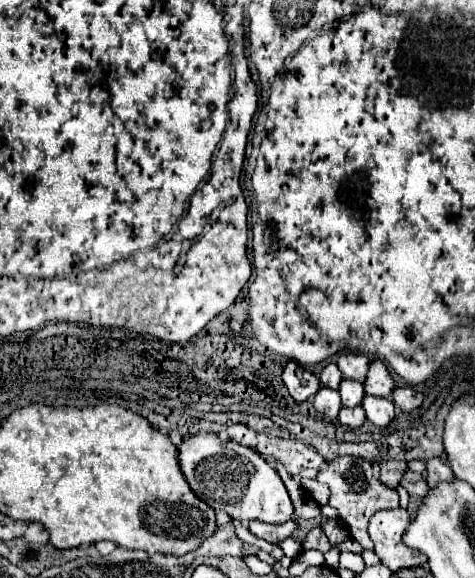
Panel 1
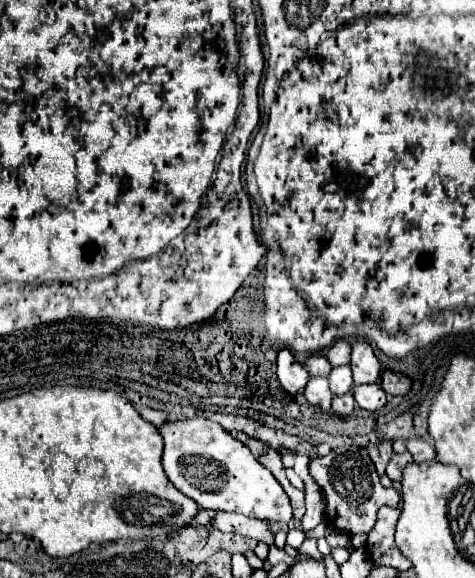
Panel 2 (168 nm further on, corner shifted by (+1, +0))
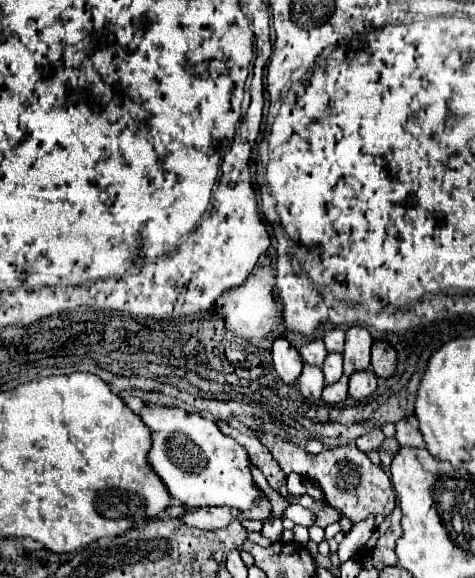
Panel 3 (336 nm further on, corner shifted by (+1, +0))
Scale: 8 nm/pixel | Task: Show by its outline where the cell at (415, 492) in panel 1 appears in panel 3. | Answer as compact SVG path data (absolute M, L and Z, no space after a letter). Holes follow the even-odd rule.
M394 437L385 438L385 441L383 441L378 450L382 464L389 467L399 449L400 445Z

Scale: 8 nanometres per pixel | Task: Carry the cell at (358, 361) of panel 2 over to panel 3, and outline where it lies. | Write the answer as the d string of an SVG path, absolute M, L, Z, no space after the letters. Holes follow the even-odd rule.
M359 325L347 329L345 351L343 351L343 367L347 377L357 371L367 371L371 367L371 345L373 339L367 329Z

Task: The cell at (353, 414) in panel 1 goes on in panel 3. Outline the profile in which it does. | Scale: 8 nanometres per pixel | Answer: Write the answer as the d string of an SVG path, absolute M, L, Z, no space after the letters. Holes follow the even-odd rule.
M343 375L337 383L333 383L333 385L327 385L325 389L323 389L323 401L327 403L327 405L343 405L345 401L347 401L347 397L349 397L349 393L347 393L347 377Z

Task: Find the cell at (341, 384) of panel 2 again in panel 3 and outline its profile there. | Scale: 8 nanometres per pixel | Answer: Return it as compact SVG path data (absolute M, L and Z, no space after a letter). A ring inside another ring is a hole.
M327 355L325 359L325 365L323 365L323 373L325 373L325 383L331 385L331 383L337 383L337 379L341 379L343 375L343 359L341 355Z

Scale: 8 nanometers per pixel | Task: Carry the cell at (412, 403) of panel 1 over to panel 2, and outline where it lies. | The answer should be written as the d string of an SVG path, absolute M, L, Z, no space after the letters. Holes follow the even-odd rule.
M385 369L381 373L381 387L389 395L405 395L411 389L411 379L407 375L403 375L403 373Z

